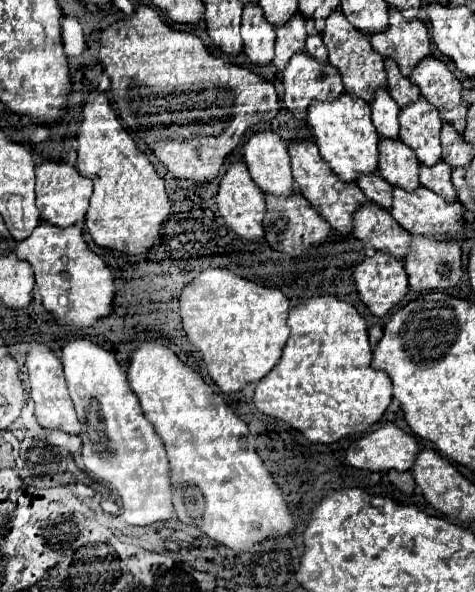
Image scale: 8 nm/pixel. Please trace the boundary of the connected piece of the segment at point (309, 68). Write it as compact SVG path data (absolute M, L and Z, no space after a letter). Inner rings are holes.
M299 51L289 59L283 71L283 87L285 87L283 105L297 119L305 117L305 111L313 101L333 101L335 97L343 93L343 81L341 81L341 73L337 71L337 67L333 67L331 63L319 63L315 57L309 57L309 53L305 51Z

